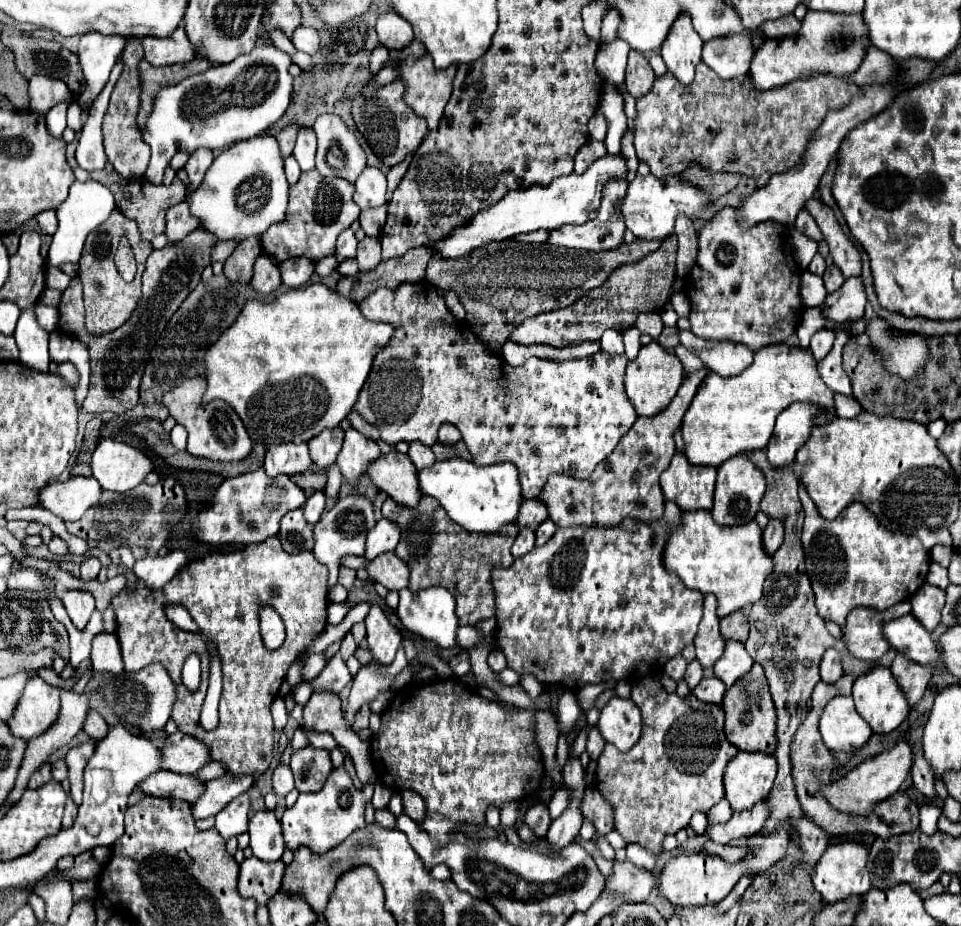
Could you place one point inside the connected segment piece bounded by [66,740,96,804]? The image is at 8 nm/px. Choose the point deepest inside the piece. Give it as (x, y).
(76, 759)

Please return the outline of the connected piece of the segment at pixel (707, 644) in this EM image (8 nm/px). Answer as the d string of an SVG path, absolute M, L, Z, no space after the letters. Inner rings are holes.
M706 594L704 598L704 618L700 622L700 630L694 638L696 658L704 668L712 668L716 660L724 654L726 640L720 636L720 618L716 614L718 600L714 594Z

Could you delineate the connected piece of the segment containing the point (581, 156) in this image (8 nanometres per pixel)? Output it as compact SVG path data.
M590 140L582 146L582 150L576 154L574 159L574 173L582 174L594 160L598 160L600 156L606 156L606 146L604 142L598 140Z

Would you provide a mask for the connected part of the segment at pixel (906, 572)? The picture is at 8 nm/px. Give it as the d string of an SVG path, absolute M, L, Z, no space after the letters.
M800 478L798 482L800 482L798 494L806 512L806 520L802 528L802 544L806 552L806 574L812 582L820 618L824 618L826 622L836 622L842 628L846 626L846 618L854 608L858 606L890 608L906 598L912 598L922 588L930 568L930 552L922 546L922 542L918 542L918 538L884 528L862 502L852 502L838 518L826 520L818 514L816 504L810 500Z

